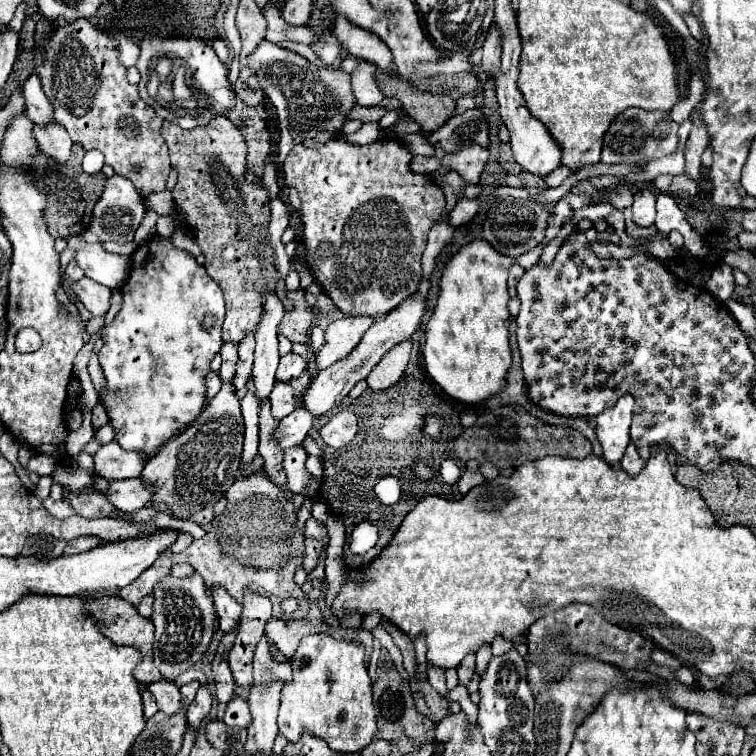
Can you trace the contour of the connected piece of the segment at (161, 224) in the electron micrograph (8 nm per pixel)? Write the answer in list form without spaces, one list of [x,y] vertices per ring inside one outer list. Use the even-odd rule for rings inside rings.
[[[170,215],[159,216],[156,223],[156,233],[161,237],[169,237],[175,231],[175,225]]]

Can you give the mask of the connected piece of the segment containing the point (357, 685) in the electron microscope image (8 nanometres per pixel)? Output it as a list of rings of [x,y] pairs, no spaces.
[[[308,635],[302,639],[292,661],[294,681],[282,689],[278,729],[290,743],[308,731],[324,739],[332,751],[358,753],[376,737],[376,709],[372,703],[372,681],[364,665],[364,647],[338,641],[330,635]]]

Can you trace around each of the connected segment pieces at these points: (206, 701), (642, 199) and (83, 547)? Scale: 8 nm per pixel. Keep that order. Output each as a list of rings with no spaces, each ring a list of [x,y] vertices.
[[[200,687],[196,699],[192,701],[192,705],[188,707],[188,723],[194,729],[194,735],[198,735],[198,729],[202,725],[202,721],[208,717],[210,713],[210,705],[212,705],[212,695],[208,693],[206,687]]]
[[[650,189],[634,193],[634,223],[640,227],[650,227],[656,217],[656,195]]]
[[[76,537],[72,541],[66,543],[64,547],[64,555],[76,555],[76,553],[84,553],[84,551],[90,551],[94,547],[100,545],[100,539],[98,537]]]

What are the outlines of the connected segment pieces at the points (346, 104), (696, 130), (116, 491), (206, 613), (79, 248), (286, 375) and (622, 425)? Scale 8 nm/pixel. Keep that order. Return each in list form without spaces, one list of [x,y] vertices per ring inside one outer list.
[[[262,41],[262,45],[258,45],[254,57],[250,57],[250,67],[262,73],[262,91],[268,95],[280,117],[280,159],[284,159],[294,145],[316,137],[320,131],[328,131],[332,135],[340,133],[342,125],[348,121],[348,113],[356,105],[350,75],[346,71],[340,67],[316,67],[306,57],[270,41]]]
[[[692,113],[694,125],[690,131],[690,137],[686,141],[686,167],[684,167],[684,175],[688,175],[690,179],[698,179],[700,177],[700,155],[704,153],[704,149],[708,147],[708,137],[706,137],[706,127],[702,125],[702,121],[698,121],[698,113]]]
[[[140,477],[126,481],[110,481],[104,495],[122,513],[138,511],[150,503],[150,489],[142,489]]]
[[[196,573],[186,579],[176,579],[172,575],[164,577],[162,585],[154,591],[152,623],[156,627],[154,663],[166,681],[176,681],[180,673],[204,657],[214,635],[214,603],[202,585],[202,579]]]
[[[82,235],[68,237],[68,247],[76,249],[74,259],[84,269],[84,275],[110,287],[120,289],[130,275],[130,255],[116,255],[102,249],[100,243],[84,243]]]
[[[288,353],[280,359],[280,367],[278,367],[278,373],[276,373],[276,381],[282,381],[282,383],[290,383],[294,381],[302,371],[306,369],[306,361],[296,355],[296,353]]]
[[[632,395],[620,397],[618,403],[596,417],[596,435],[604,451],[604,461],[612,467],[620,465],[622,455],[630,443],[630,419],[632,419]]]

